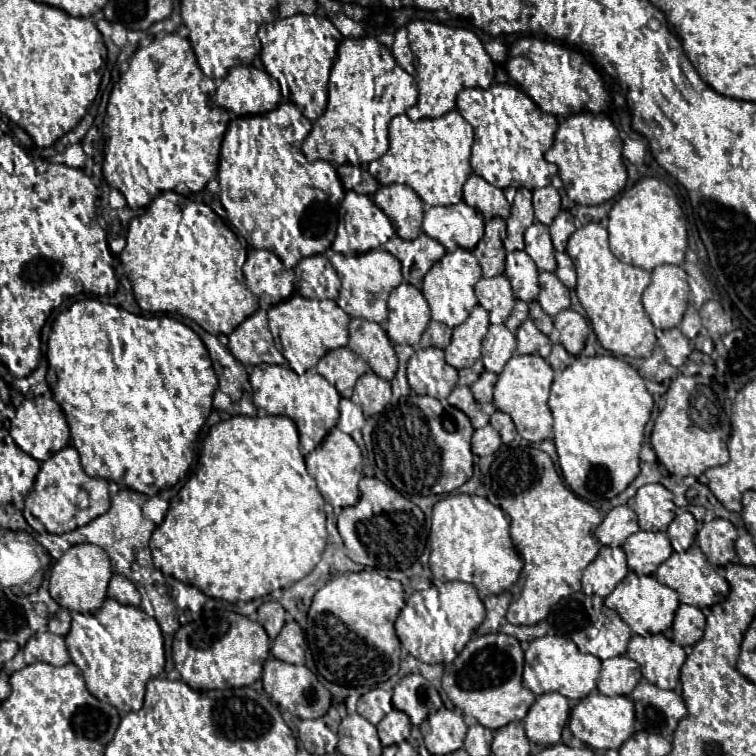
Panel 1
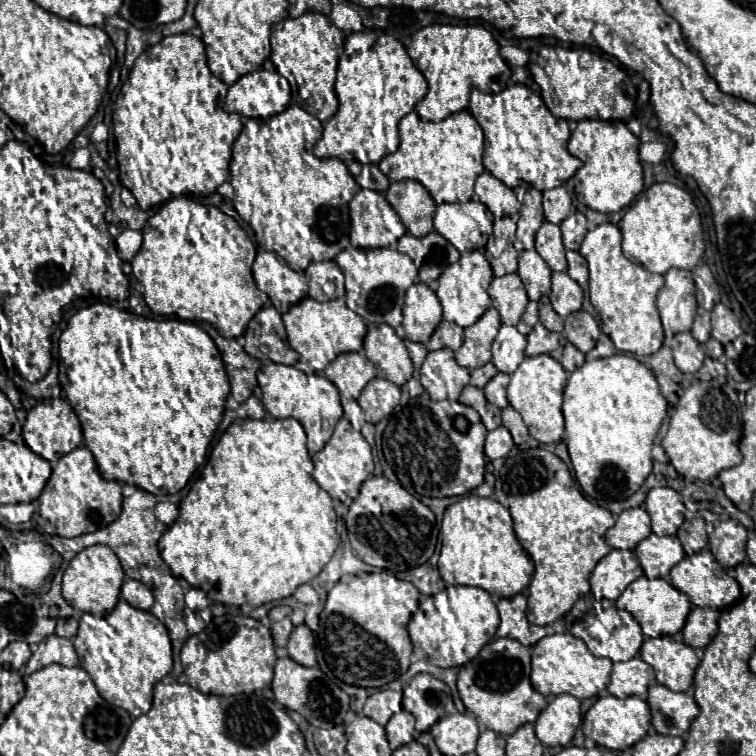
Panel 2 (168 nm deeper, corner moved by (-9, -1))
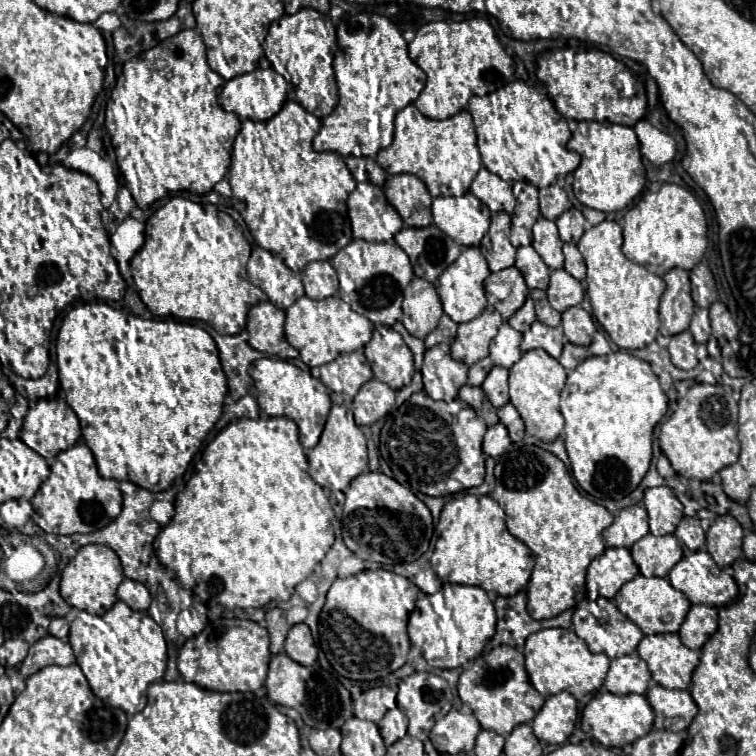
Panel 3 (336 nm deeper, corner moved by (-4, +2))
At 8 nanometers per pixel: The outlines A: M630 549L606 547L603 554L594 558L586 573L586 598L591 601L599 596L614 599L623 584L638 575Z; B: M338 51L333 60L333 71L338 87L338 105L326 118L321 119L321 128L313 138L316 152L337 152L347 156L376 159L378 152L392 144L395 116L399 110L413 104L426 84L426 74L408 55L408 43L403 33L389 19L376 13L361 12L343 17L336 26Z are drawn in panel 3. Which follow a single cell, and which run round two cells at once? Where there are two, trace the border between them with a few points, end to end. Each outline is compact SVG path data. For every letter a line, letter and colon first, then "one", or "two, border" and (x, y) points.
A: one
B: one

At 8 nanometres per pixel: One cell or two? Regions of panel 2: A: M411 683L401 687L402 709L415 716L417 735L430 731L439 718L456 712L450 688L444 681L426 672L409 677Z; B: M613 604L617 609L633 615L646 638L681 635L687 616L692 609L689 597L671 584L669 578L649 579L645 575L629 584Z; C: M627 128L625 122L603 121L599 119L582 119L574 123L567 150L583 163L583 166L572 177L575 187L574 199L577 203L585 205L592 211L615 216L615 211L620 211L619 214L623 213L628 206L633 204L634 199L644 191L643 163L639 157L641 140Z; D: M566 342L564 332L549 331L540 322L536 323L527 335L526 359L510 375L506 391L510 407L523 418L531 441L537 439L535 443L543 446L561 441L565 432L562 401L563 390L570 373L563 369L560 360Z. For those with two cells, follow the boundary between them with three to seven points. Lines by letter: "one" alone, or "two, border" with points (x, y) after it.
A: one
B: one
C: one
D: two, border (526, 356), (543, 353), (559, 360)

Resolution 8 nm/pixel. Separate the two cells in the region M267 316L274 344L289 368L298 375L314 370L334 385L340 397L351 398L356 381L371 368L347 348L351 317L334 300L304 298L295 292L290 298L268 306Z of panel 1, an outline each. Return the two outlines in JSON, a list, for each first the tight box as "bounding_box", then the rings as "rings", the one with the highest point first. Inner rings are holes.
[{"bounding_box":[267,292,351,375],"rings":[[[295,292],[290,298],[268,306],[267,316],[277,350],[298,375],[306,374],[308,370],[317,372],[318,361],[328,350],[348,345],[351,317],[334,300],[304,298]]]},{"bounding_box":[317,347,370,399],"rings":[[[347,347],[328,350],[317,364],[317,372],[334,385],[340,397],[348,399],[353,394],[358,378],[370,369],[362,357]]]}]

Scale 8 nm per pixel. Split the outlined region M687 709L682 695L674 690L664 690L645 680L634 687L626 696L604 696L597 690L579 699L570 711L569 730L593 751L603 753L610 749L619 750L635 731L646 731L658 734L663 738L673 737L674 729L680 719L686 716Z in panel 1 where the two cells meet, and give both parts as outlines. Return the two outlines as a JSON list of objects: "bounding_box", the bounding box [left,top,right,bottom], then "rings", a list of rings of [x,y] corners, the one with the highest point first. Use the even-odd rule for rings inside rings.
[{"bounding_box":[629,680,687,737],"rings":[[[645,680],[629,694],[635,708],[635,729],[673,737],[674,729],[687,713],[682,695],[664,690]]]},{"bounding_box":[569,690,636,753],"rings":[[[597,690],[579,699],[570,711],[569,730],[593,751],[603,753],[610,749],[619,750],[636,731],[635,708],[632,700],[626,696],[604,696]]]}]

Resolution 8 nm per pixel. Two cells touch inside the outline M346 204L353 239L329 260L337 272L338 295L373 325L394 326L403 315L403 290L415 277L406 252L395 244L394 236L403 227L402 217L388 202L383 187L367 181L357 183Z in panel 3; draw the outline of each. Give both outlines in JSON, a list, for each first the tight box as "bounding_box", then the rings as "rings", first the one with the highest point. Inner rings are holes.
[{"bounding_box":[346,181,403,243],"rings":[[[367,181],[357,183],[355,190],[348,195],[346,204],[353,239],[395,243],[394,236],[403,227],[403,220],[388,202],[383,187],[374,186]]]},{"bounding_box":[329,239,414,326],"rings":[[[352,239],[329,260],[336,269],[339,297],[373,325],[394,326],[403,315],[403,290],[414,279],[412,263],[406,252],[395,243]]]}]

